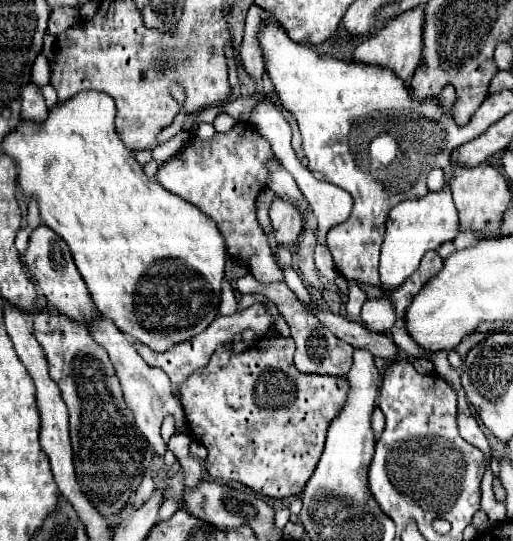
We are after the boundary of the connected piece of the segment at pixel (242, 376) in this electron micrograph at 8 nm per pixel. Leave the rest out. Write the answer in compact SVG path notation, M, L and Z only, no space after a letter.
M291 337L261 339L241 353L229 351L229 343L225 343L219 345L207 367L191 373L179 385L189 433L209 451L205 469L211 477L239 481L253 491L273 499L283 499L303 491L323 453L327 427L345 403L349 383L343 377L297 373L293 365L293 353L295 343Z

